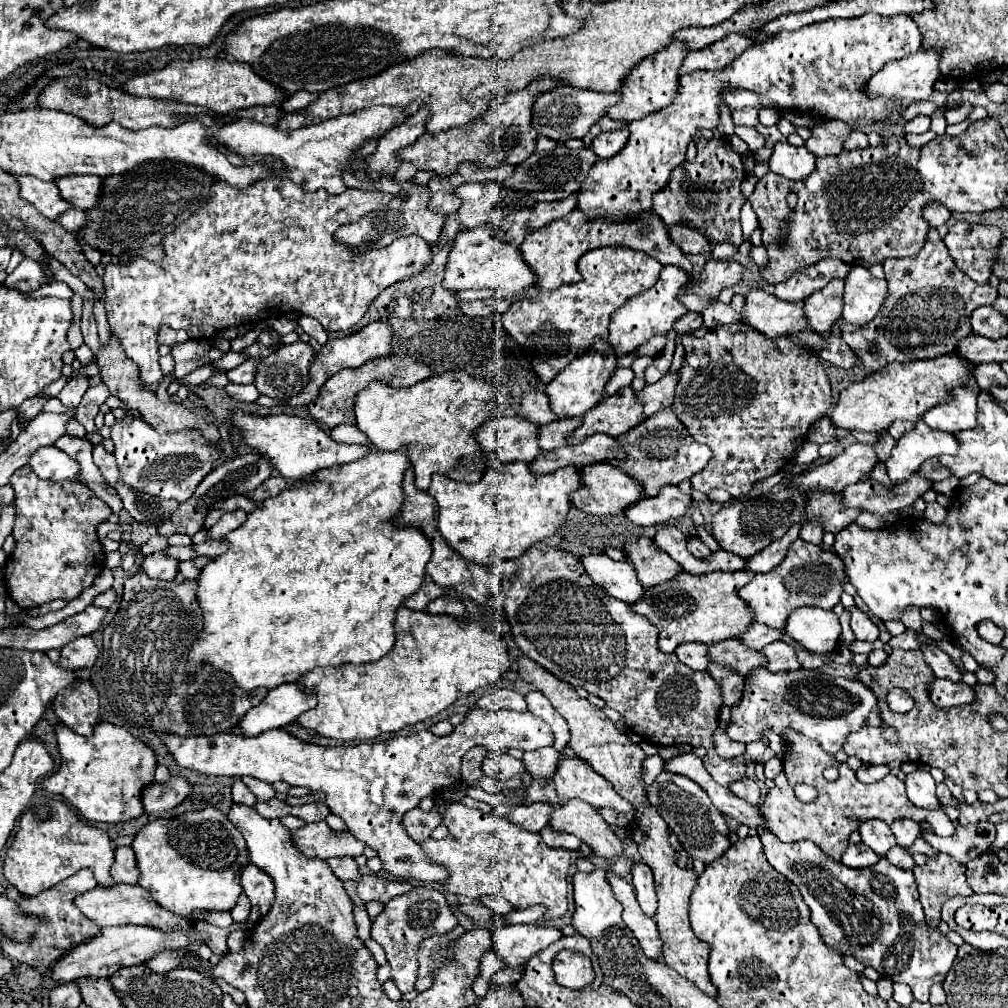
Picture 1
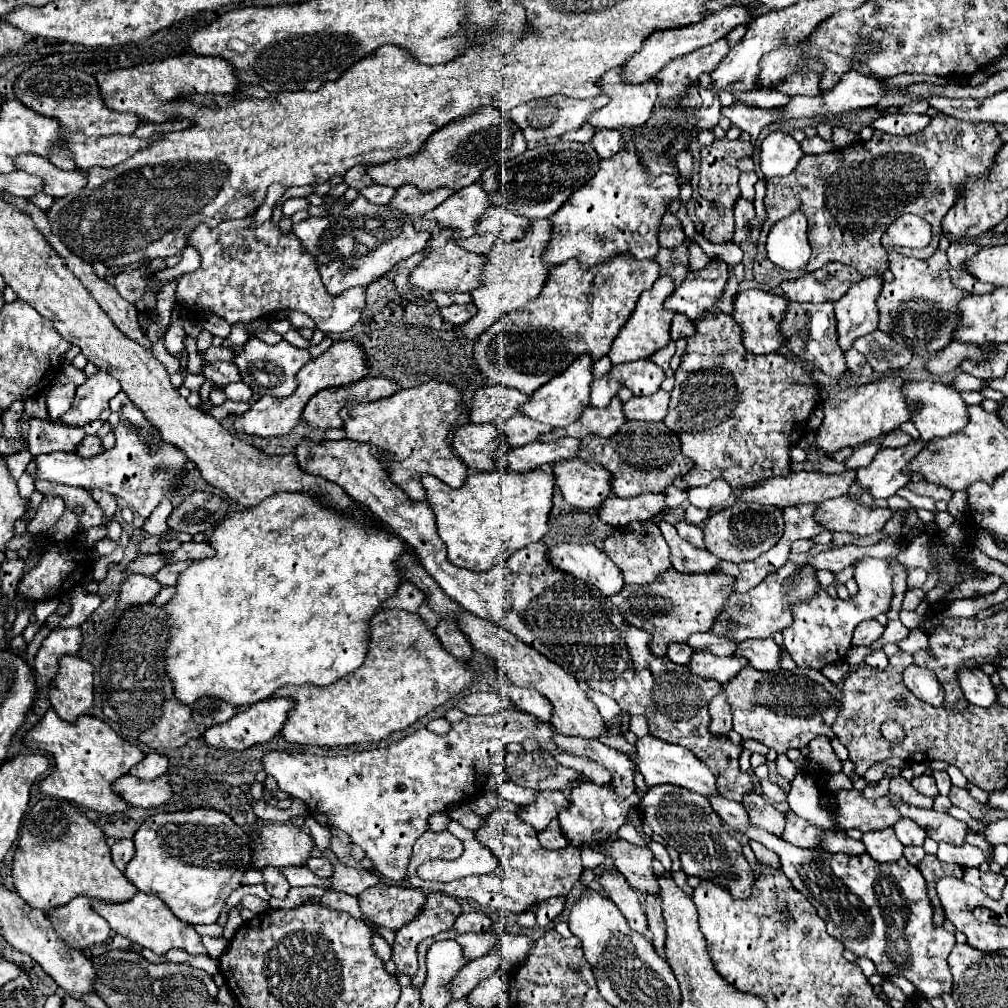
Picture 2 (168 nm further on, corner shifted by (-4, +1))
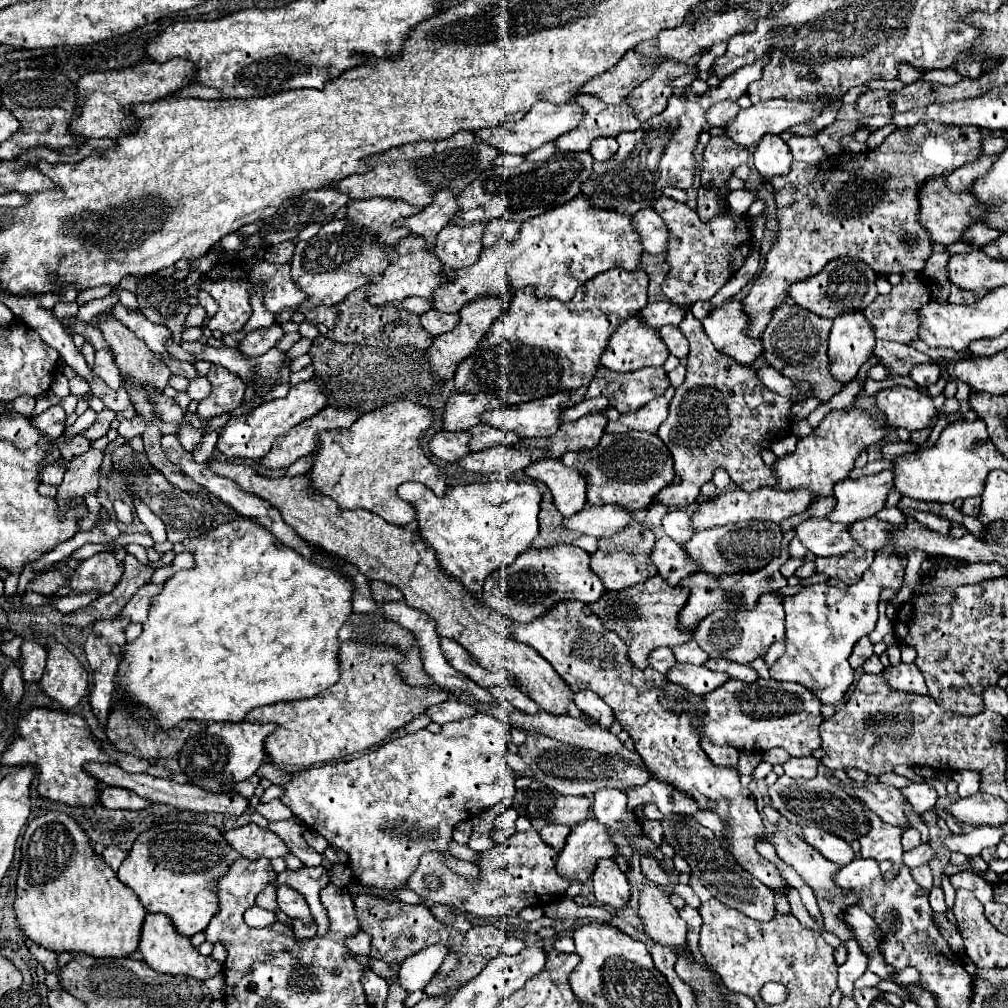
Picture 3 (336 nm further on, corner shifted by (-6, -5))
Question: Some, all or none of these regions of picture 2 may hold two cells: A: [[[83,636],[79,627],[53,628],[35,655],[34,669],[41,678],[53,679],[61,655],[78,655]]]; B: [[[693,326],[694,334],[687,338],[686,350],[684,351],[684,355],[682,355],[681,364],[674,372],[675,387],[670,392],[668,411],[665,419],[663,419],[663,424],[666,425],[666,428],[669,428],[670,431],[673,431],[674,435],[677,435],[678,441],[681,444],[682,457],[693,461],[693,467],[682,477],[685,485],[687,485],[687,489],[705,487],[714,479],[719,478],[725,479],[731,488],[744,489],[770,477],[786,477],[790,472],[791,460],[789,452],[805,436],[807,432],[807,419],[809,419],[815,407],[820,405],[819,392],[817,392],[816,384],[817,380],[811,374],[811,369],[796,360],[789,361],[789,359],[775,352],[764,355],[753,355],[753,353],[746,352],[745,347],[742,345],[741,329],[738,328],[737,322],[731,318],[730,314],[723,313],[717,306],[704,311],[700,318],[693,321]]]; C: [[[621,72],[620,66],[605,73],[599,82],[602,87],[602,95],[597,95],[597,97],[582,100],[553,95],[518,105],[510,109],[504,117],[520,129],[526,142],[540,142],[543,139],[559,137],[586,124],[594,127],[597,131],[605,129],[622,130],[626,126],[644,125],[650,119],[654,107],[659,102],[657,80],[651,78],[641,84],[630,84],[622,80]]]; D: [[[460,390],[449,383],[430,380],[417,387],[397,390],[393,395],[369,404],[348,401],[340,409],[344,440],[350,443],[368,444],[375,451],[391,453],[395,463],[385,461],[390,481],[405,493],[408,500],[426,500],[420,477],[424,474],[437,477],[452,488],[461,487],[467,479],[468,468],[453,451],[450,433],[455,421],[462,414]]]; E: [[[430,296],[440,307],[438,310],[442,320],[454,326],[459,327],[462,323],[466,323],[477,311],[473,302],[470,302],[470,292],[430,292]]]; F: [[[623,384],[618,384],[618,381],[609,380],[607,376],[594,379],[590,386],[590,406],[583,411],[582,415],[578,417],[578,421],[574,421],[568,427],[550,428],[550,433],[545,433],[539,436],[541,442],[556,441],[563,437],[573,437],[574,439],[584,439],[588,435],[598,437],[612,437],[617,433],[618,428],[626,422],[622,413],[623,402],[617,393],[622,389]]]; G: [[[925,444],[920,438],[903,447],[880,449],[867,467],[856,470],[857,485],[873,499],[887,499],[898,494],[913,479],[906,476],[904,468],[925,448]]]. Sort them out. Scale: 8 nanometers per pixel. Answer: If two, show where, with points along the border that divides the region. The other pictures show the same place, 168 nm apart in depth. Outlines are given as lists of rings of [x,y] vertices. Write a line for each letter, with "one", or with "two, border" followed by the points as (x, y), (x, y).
A: one
B: one
C: two, border (602, 94), (608, 100), (586, 118), (588, 123)
D: one
E: two, border (470, 302), (452, 303), (440, 308)
F: two, border (616, 396), (601, 407), (590, 406)
G: one

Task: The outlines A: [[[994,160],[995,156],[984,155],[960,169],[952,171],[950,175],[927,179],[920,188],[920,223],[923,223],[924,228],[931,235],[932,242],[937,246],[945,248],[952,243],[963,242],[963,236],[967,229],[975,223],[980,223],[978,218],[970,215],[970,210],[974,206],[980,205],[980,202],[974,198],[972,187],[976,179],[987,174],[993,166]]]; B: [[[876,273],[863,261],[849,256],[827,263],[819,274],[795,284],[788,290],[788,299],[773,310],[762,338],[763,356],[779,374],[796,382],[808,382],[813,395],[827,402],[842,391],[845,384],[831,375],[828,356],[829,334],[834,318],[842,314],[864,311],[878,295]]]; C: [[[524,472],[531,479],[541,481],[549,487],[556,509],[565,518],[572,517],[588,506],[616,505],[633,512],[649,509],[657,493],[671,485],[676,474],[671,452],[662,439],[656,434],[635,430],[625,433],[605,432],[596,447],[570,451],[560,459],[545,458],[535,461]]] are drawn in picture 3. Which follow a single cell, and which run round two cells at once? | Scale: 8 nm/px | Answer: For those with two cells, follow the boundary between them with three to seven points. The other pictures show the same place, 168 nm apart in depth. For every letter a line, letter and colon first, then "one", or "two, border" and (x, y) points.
A: one
B: two, border (788, 300), (823, 317), (833, 319)
C: two, border (560, 460), (569, 466), (573, 466), (583, 476), (586, 482), (586, 501), (590, 505)

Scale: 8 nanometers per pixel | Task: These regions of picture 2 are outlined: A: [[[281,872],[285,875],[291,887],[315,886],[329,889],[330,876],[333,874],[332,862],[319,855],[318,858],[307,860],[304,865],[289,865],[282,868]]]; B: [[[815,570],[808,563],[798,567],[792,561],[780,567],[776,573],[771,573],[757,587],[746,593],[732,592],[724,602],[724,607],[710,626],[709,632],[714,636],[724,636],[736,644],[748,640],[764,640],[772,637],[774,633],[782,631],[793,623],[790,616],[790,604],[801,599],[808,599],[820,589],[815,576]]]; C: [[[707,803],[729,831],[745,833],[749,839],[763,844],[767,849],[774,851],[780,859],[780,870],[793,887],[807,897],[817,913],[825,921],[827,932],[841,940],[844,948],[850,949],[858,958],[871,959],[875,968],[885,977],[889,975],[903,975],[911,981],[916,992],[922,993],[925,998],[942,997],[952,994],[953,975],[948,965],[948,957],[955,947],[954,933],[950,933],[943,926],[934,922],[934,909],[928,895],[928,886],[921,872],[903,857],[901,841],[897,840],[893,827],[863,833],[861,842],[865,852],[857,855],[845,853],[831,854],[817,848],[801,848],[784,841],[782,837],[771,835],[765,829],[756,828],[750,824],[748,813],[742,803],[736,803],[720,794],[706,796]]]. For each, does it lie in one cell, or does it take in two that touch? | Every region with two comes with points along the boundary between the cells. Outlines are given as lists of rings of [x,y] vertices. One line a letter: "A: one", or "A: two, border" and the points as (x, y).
A: two, border (306, 863), (319, 876), (329, 877)
B: one
C: two, border (865, 852), (879, 862), (897, 860), (902, 857)

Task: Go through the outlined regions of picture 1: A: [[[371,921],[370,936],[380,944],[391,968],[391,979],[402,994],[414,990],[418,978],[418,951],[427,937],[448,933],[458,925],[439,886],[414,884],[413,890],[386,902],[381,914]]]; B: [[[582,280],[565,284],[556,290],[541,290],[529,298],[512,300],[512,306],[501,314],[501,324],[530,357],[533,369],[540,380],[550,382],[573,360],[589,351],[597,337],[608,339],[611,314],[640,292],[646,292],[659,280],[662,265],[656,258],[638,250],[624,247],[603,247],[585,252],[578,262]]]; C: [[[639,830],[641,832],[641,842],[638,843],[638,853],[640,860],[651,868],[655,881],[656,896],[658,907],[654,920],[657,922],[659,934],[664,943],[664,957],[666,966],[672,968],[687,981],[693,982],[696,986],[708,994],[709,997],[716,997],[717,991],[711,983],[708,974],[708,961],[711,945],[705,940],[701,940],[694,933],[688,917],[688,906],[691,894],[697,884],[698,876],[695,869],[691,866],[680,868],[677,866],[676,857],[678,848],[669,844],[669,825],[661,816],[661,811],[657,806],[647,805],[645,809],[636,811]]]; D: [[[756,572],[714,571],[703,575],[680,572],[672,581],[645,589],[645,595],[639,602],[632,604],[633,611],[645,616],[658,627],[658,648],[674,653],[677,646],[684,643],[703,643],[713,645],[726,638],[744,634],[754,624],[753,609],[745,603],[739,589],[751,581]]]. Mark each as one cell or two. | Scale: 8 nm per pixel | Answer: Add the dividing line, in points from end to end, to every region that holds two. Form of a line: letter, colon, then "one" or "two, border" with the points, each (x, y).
A: one
B: one
C: one
D: one

